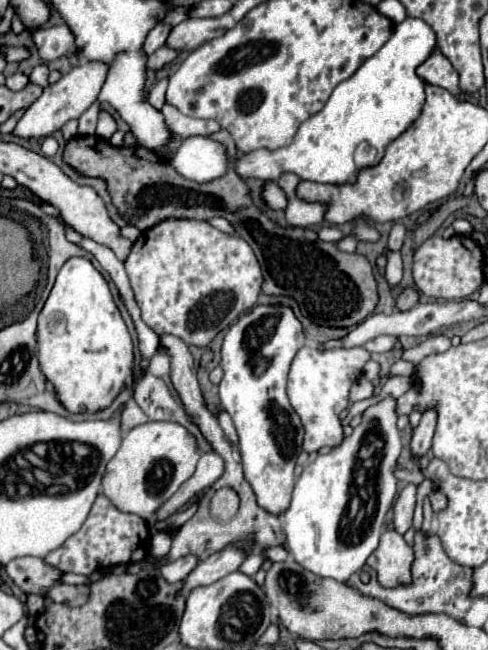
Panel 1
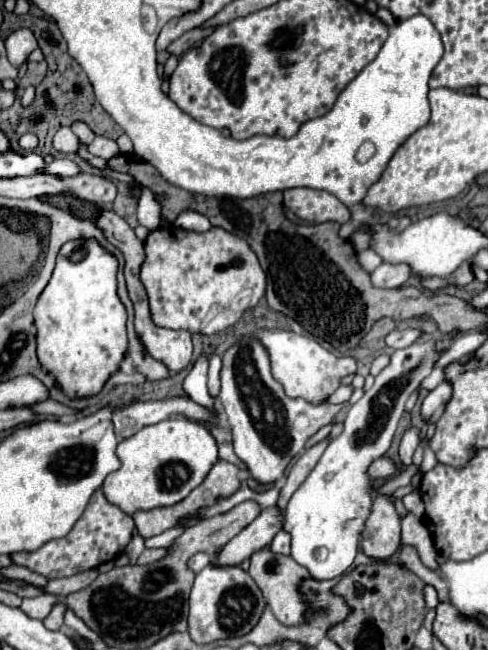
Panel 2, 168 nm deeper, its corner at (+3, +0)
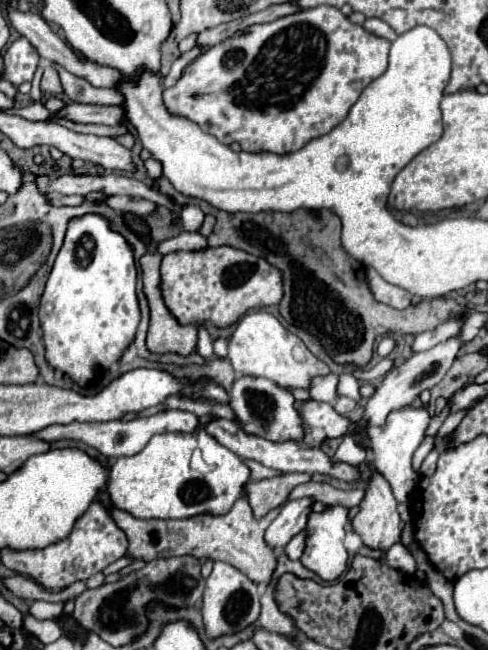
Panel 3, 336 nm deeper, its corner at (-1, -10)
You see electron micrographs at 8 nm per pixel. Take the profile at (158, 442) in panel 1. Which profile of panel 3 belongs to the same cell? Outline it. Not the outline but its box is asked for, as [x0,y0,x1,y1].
[106,429,250,519]

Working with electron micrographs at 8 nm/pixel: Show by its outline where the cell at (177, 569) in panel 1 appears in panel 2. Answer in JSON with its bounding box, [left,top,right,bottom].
[190,553,210,573]

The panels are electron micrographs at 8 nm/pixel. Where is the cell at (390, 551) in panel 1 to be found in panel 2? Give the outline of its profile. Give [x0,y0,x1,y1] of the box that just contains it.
[362,495,400,559]

